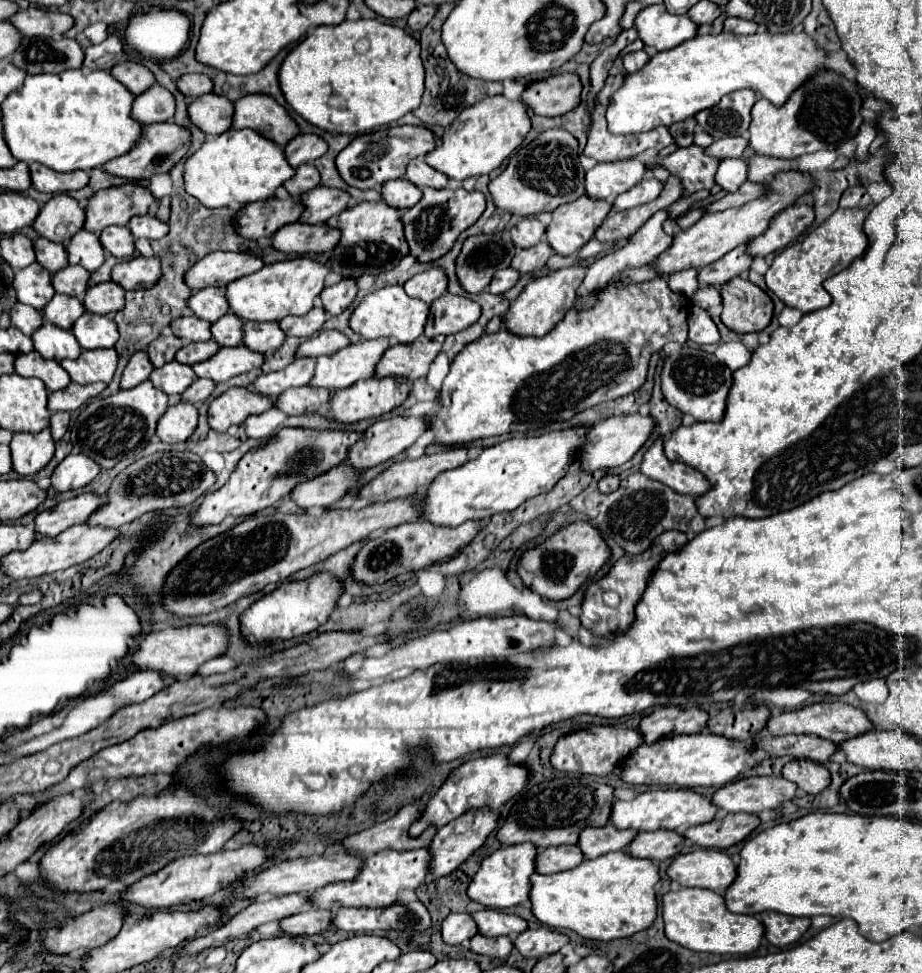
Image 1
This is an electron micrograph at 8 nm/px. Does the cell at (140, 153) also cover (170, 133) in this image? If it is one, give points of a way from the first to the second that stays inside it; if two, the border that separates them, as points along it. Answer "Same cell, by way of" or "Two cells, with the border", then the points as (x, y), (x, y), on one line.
Same cell, by way of (145, 153)

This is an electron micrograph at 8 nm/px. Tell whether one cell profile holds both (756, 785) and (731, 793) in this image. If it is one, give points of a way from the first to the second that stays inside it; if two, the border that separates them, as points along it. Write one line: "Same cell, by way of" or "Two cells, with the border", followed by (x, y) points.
Same cell, by way of (743, 783)

